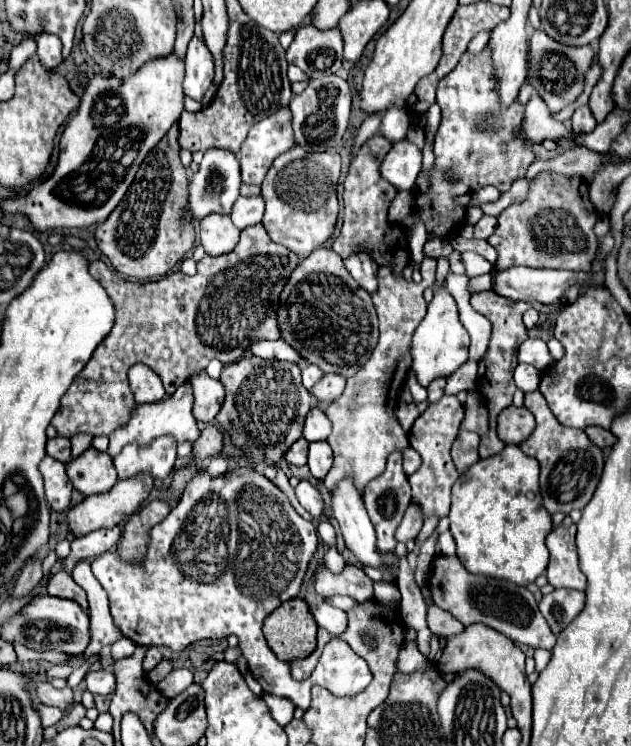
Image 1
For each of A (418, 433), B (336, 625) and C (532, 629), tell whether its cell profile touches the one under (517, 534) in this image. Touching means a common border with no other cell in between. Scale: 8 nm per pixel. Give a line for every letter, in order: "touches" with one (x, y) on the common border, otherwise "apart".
A: touches (451, 495)
B: apart
C: touches (485, 574)

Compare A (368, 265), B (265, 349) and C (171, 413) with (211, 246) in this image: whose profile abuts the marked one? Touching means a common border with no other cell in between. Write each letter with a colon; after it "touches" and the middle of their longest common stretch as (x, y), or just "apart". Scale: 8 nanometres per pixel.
A: apart
B: apart
C: apart

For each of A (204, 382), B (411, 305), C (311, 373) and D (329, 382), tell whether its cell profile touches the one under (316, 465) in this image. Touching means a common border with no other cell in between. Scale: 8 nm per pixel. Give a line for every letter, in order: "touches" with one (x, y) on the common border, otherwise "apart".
A: apart
B: touches (333, 458)
C: apart
D: apart

